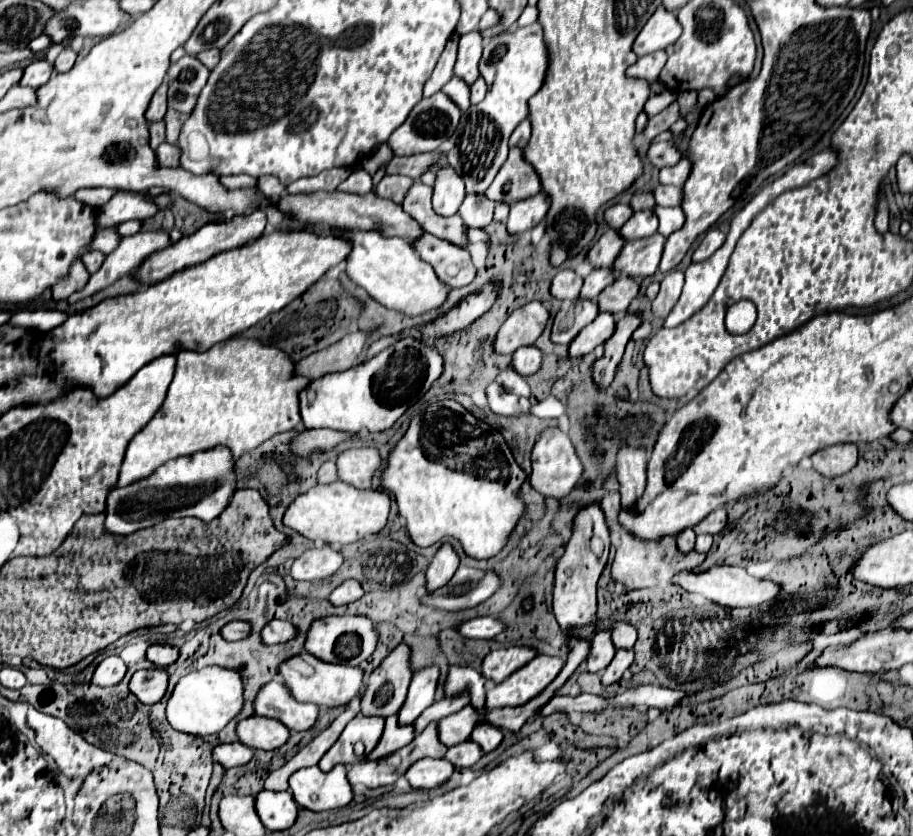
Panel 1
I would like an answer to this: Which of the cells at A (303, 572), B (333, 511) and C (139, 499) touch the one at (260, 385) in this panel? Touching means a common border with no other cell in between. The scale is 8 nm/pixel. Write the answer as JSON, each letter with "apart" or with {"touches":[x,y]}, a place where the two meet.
{"A":"apart","B":"apart","C":{"touches":[180,456]}}

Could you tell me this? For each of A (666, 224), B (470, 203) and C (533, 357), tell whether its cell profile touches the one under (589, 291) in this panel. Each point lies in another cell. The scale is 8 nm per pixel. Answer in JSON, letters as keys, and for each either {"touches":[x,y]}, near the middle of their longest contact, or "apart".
{"A":"apart","B":"apart","C":"apart"}

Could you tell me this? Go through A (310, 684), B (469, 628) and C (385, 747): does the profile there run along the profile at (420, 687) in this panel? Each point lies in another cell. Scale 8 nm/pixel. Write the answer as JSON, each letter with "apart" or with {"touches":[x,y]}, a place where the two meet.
{"A":"apart","B":"apart","C":{"touches":[403,723]}}

